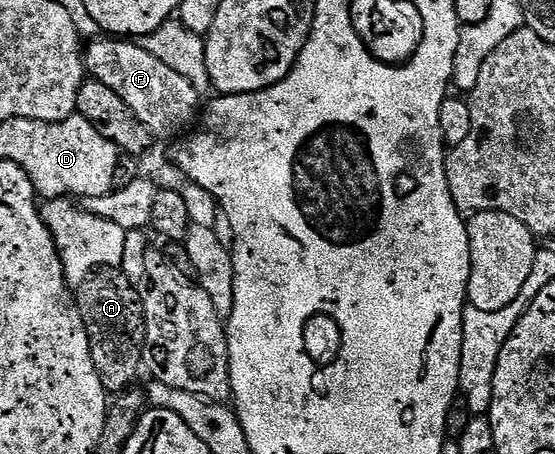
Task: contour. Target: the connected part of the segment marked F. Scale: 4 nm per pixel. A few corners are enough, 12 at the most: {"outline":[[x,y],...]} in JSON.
{"outline":[[125,38],[84,45],[86,73],[158,141],[203,104],[183,74]]}

